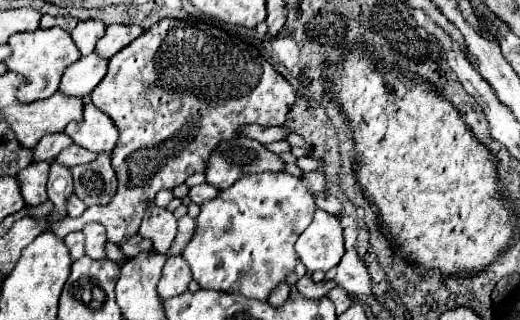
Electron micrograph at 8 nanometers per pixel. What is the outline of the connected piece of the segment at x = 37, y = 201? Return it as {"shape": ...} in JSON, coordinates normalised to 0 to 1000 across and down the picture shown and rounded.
{"shape":[[[62,506],[50,531],[42,531],[31,550],[50,644],[77,644],[81,631],[92,625],[88,613],[92,531],[96,531],[92,506]]]}

